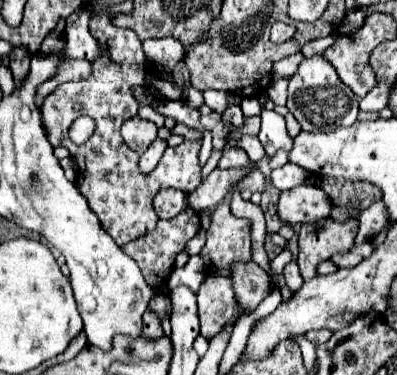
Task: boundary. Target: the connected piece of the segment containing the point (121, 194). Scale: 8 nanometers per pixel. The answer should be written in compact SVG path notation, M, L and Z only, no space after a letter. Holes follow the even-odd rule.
M113 16L93 18L89 22L89 30L103 56L93 62L93 74L87 80L63 83L44 99L41 107L42 124L47 132L47 140L53 146L65 146L71 152L79 172L85 176L85 180L79 180L77 186L87 198L91 210L99 216L101 226L119 246L125 246L127 242L145 236L145 232L155 228L159 218L153 208L153 198L159 190L174 188L191 192L199 185L202 141L184 141L175 147L168 147L157 168L151 174L143 174L137 166L137 152L133 152L121 140L121 124L137 116L139 102L133 98L131 86L143 84L143 78L151 66L143 56L141 40L129 28L115 28ZM75 114L87 114L97 124L97 134L93 134L83 146L75 146L67 136Z

